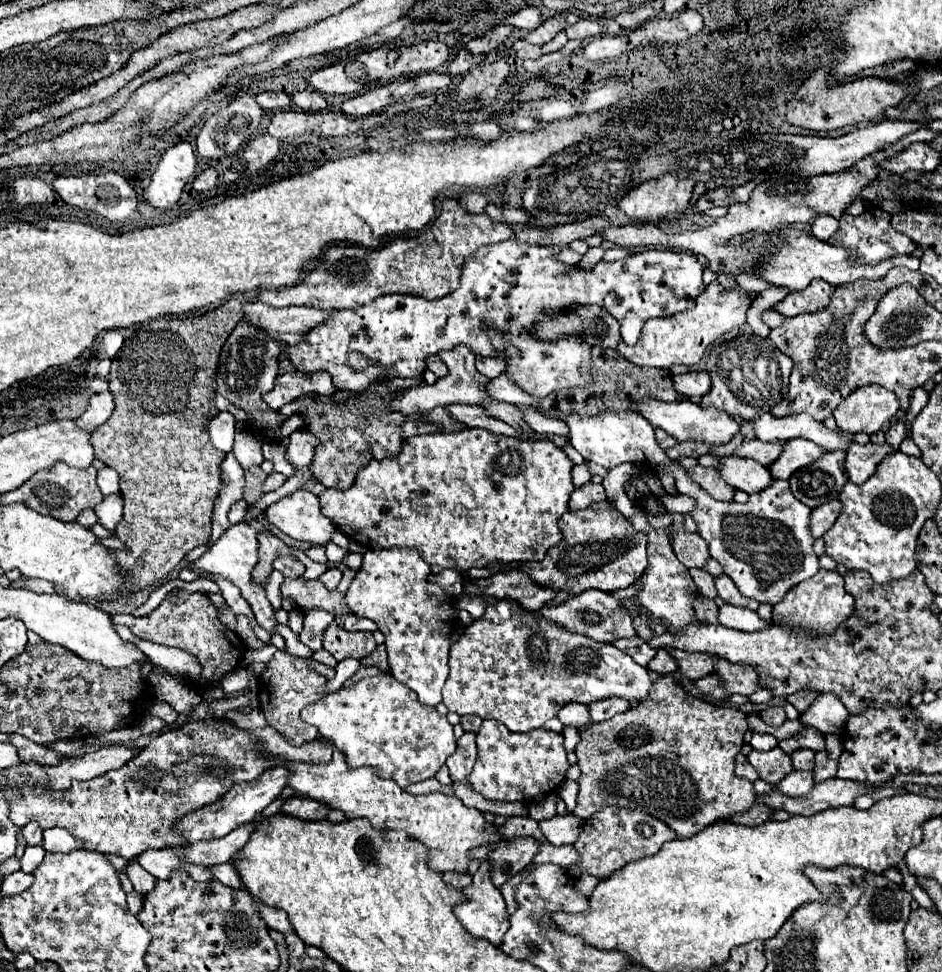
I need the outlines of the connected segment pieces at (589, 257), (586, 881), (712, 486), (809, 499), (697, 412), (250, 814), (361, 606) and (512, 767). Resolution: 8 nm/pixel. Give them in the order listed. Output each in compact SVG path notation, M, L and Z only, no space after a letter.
M590 248L586 254L584 254L584 258L580 260L580 268L592 268L592 266L596 266L596 262L598 260L602 260L602 256L604 256L604 248Z
M583 874L579 879L581 879L581 881L575 882L576 888L586 897L590 897L599 879L587 874Z
M694 466L694 468L688 470L688 474L690 474L690 478L692 478L694 482L698 482L712 498L718 498L718 500L732 500L732 498L734 498L734 488L728 486L728 484L720 478L718 470L714 470L714 468L704 468L704 466Z
M844 450L824 454L818 462L794 472L790 476L792 494L808 508L822 506L836 500L848 482L844 472Z
M644 398L640 404L640 414L652 422L652 426L666 430L672 438L678 442L684 440L700 440L708 444L728 444L738 432L740 424L734 418L728 418L726 412L718 408L702 408L700 404L694 404L690 400L680 400L680 402L660 402L654 398Z
M276 766L272 770L266 770L254 782L234 784L232 790L228 794L224 794L224 798L220 798L218 802L208 804L200 810L190 812L184 818L180 818L180 822L174 826L174 830L186 840L186 844L200 842L200 840L212 840L212 838L222 838L222 836L230 834L232 830L236 830L238 826L254 822L256 814L260 814L272 800L276 800L282 794L282 790L286 788L288 776L290 776L288 766Z
M390 548L390 550L368 550L364 554L364 566L356 572L348 592L346 592L346 604L354 616L370 618L376 622L378 630L386 638L386 652L388 652L388 664L390 674L406 684L410 690L418 694L418 700L426 706L436 706L442 702L442 686L448 678L448 650L450 650L450 634L456 628L454 620L454 602L446 592L428 582L430 566L420 558L416 550L410 548Z
M484 720L476 732L478 760L466 782L486 800L494 802L526 802L540 794L554 792L564 782L568 760L562 734L538 728L530 732L510 732L498 720Z

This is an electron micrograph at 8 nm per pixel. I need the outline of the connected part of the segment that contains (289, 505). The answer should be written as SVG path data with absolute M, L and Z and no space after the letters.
M296 490L294 494L284 496L280 502L266 508L264 514L270 524L290 538L310 544L328 544L336 530L334 522L322 514L318 496L308 490Z

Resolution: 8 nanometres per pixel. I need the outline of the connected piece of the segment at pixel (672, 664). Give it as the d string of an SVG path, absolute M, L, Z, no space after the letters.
M660 648L660 650L656 652L656 656L648 662L648 670L658 672L658 674L670 674L670 672L676 672L676 660L674 660L664 648Z

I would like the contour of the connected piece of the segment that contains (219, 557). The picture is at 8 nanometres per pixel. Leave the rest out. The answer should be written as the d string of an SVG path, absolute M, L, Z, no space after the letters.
M244 522L234 524L234 526L230 526L230 528L218 538L218 542L216 542L206 554L202 554L194 564L196 564L196 568L200 568L200 570L206 572L206 574L222 576L222 578L230 580L230 582L240 590L242 598L250 604L250 608L252 608L252 612L254 612L254 616L256 616L256 622L258 622L264 630L274 632L274 628L278 626L278 622L274 620L274 608L272 608L272 604L268 602L264 588L258 586L258 584L252 580L252 568L254 568L256 562L258 562L258 538L256 538L256 536L258 536L258 532L256 532L252 526L246 526Z

